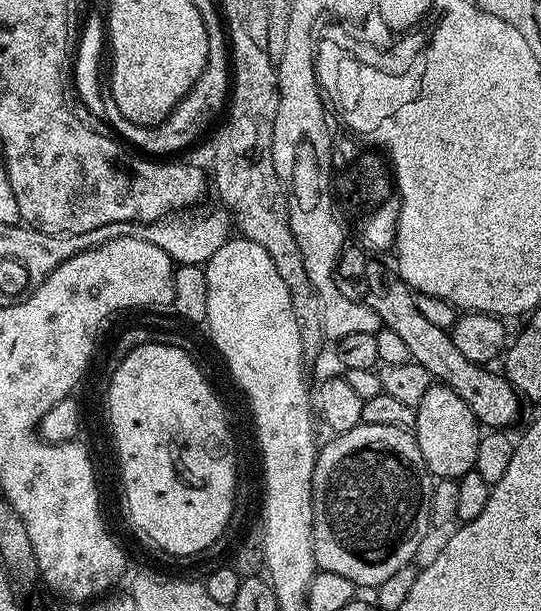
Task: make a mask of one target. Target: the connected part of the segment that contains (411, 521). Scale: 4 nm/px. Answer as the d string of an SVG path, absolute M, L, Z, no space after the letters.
M359 424L354 430L346 430L331 437L333 440L328 445L321 447L316 454L316 465L314 466L314 478L312 479L312 505L314 506L314 519L312 520L312 549L316 559L316 567L321 572L330 574L342 574L342 578L350 578L350 582L356 585L357 589L374 590L386 578L398 574L398 570L409 567L413 563L416 551L420 543L430 533L430 494L434 477L429 472L426 462L422 458L422 450L418 450L418 442L415 435L407 428L398 426L370 426Z

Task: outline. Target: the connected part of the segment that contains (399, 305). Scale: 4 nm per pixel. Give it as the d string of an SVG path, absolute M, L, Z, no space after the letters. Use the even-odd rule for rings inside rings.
M379 259L372 261L364 268L364 284L368 289L362 295L363 303L368 305L374 314L378 314L383 327L394 330L394 334L402 337L406 350L412 355L411 363L426 366L433 381L442 382L443 387L454 390L458 398L467 402L473 416L485 429L508 430L520 416L522 397L514 390L507 376L499 371L491 372L491 367L483 364L472 364L470 358L462 358L458 346L454 346L449 329L433 326L418 310L416 296L411 288L404 283L399 272L379 264ZM485 424L485 425L484 425Z

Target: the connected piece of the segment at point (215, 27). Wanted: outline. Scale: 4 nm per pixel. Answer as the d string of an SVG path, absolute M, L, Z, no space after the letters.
M212 3L200 6L203 24L206 26L207 42L205 52L207 54L206 66L199 75L191 90L176 104L167 120L163 123L163 129L157 132L144 132L138 136L140 148L145 155L154 158L166 158L168 154L174 154L184 149L187 151L194 141L209 124L210 120L220 111L225 109L230 94L230 54L228 51L227 33L217 5Z

